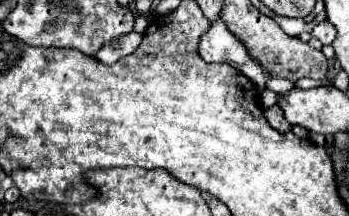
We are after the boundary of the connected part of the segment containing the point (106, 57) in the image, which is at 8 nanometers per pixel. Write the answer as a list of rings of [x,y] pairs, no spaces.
[[[132,31],[132,33],[124,35],[124,37],[120,37],[120,39],[114,39],[112,43],[106,43],[94,57],[98,61],[102,61],[104,65],[114,65],[118,59],[132,53],[140,45],[140,41],[142,41],[142,35]]]

